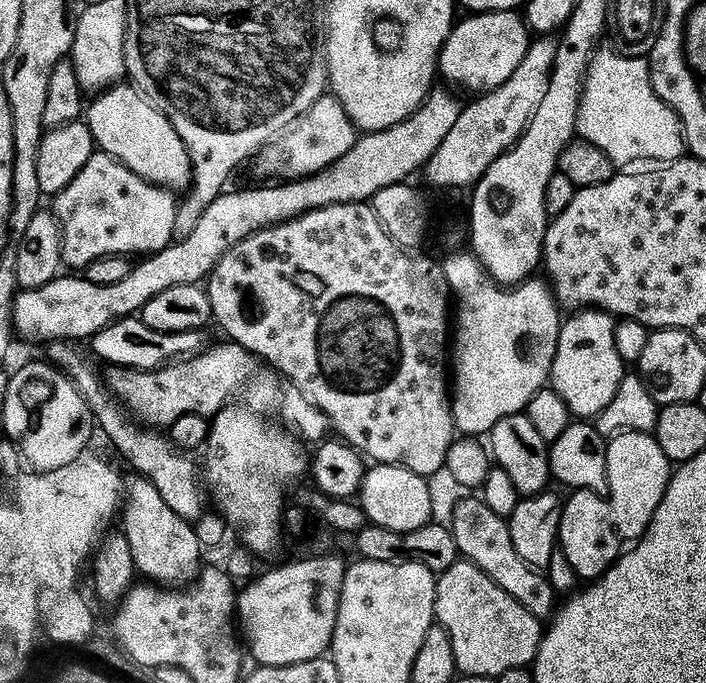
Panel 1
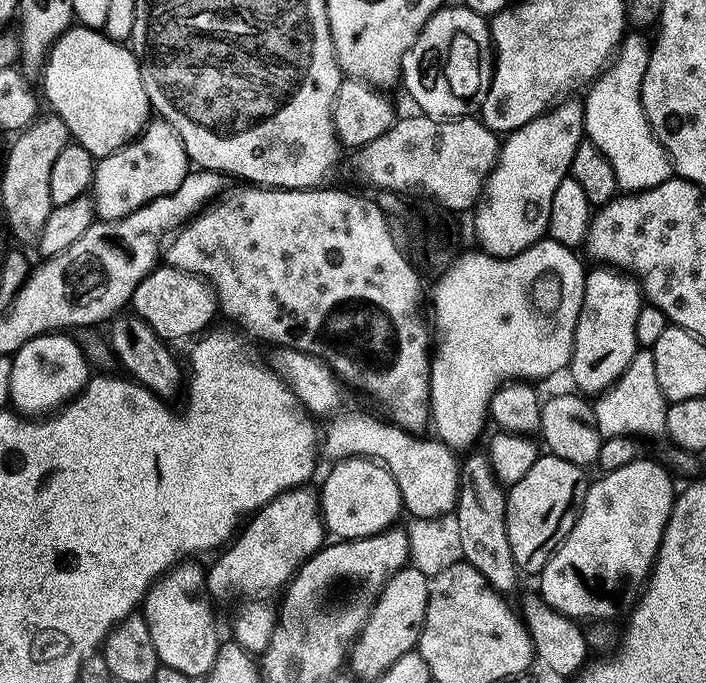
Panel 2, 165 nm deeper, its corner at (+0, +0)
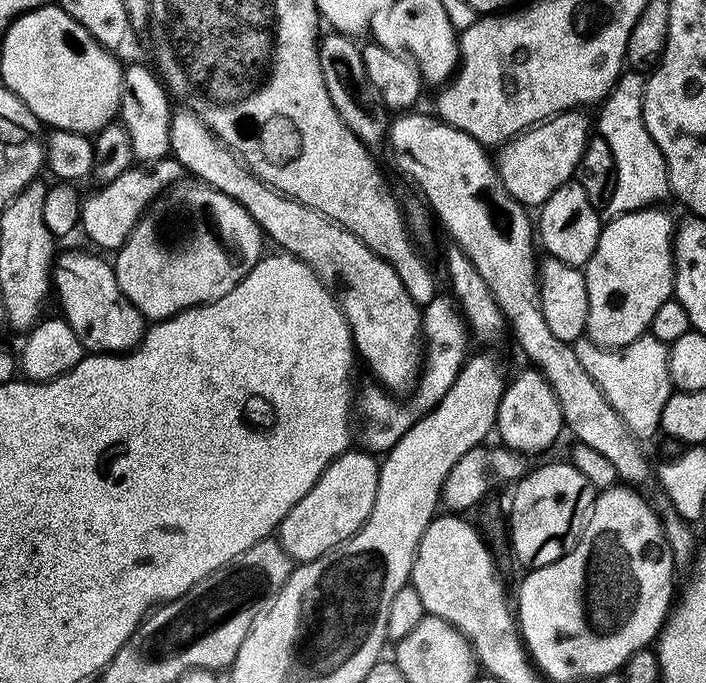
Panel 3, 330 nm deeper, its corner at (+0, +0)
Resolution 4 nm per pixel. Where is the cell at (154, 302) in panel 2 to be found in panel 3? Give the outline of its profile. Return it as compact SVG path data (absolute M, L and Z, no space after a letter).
M183 178L160 193L137 222L123 248L115 253L118 286L149 321L169 320L188 308L221 300L262 259L265 237L250 214L234 198L195 178Z

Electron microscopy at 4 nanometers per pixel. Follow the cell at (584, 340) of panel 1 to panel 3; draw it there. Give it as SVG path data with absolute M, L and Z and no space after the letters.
M653 206L643 208L637 212L627 212L621 216L613 216L601 227L600 237L594 252L590 254L588 263L583 265L582 271L584 281L586 282L586 292L588 294L588 326L586 329L587 339L592 340L598 346L603 348L621 348L630 342L634 342L639 336L645 335L651 329L654 314L662 306L662 302L673 299L674 289L676 287L676 265L674 263L674 223L672 216L668 212L663 212L663 207Z

